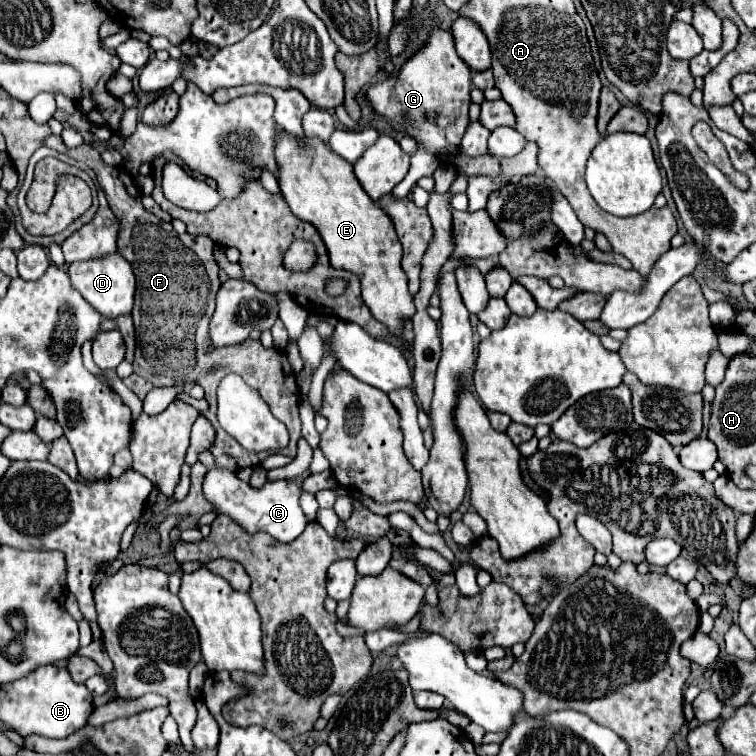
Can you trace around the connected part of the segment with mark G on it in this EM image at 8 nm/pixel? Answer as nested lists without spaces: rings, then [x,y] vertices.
[[[433,26],[425,48],[417,50],[405,60],[395,80],[381,80],[371,84],[367,100],[375,114],[387,116],[403,124],[407,134],[421,142],[429,154],[441,156],[443,150],[459,148],[461,136],[469,126],[471,104],[471,68],[457,56],[453,36],[449,30]]]

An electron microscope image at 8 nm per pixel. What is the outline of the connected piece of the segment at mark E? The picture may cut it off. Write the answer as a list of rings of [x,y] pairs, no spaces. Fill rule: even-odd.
[[[281,130],[275,138],[275,162],[279,190],[291,212],[319,230],[331,266],[357,274],[363,300],[373,316],[395,336],[401,336],[403,318],[415,314],[415,304],[407,290],[407,276],[401,268],[401,242],[391,218],[361,188],[353,166],[327,144],[321,144],[321,140],[305,138],[305,144],[301,144],[301,140],[293,140],[293,136]]]

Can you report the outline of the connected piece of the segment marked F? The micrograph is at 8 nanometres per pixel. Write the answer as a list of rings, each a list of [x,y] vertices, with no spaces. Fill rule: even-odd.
[[[83,142],[81,146],[71,148],[69,156],[85,162],[97,174],[107,202],[119,220],[117,252],[121,252],[121,256],[131,262],[137,276],[135,306],[131,312],[137,332],[133,372],[149,380],[153,386],[199,384],[205,390],[209,408],[203,410],[203,416],[215,428],[215,440],[209,450],[215,458],[215,464],[219,468],[229,468],[231,472],[239,472],[247,466],[257,466],[267,458],[267,452],[255,454],[243,450],[237,440],[233,440],[233,436],[223,432],[217,424],[215,390],[227,374],[239,374],[269,404],[269,410],[277,414],[277,420],[287,426],[291,440],[289,446],[281,450],[281,454],[293,458],[297,452],[297,440],[301,438],[301,420],[299,388],[287,354],[277,348],[265,348],[251,338],[225,348],[213,348],[213,342],[209,340],[209,320],[215,308],[217,288],[221,286],[219,266],[213,260],[213,242],[209,236],[177,234],[171,224],[149,214],[141,204],[141,192],[135,186],[133,176],[121,166],[105,164],[91,144]]]

